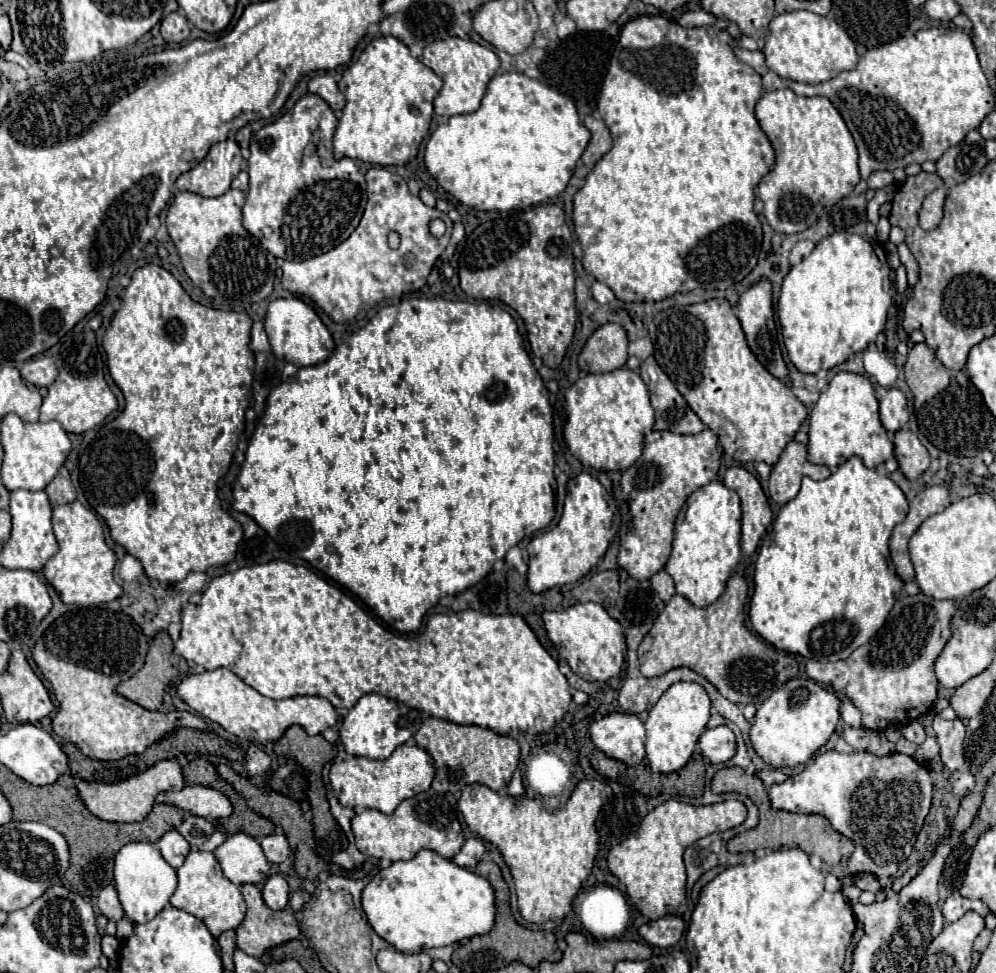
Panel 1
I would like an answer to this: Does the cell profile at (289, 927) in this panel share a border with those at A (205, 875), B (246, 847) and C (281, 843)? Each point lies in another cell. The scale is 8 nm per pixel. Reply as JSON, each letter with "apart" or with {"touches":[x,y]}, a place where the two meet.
{"A":{"touches":[245,907]},"B":{"touches":[251,883]},"C":"apart"}

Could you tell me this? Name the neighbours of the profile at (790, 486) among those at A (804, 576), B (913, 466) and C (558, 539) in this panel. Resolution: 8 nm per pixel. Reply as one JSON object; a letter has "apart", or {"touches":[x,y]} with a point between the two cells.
{"A":{"touches":[800,484]},"B":"apart","C":"apart"}

